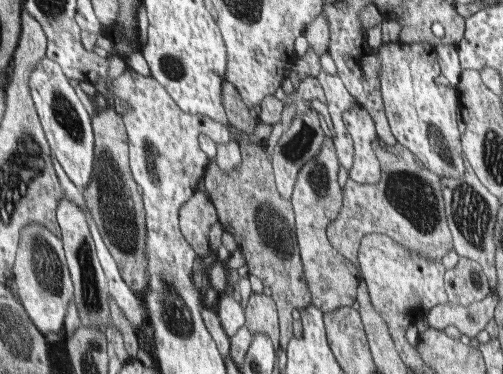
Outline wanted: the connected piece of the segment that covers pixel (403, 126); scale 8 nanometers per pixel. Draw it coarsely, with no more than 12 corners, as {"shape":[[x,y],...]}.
{"shape":[[428,42],[382,43],[384,112],[394,138],[436,176],[456,178],[428,142],[460,134],[457,90]]}

